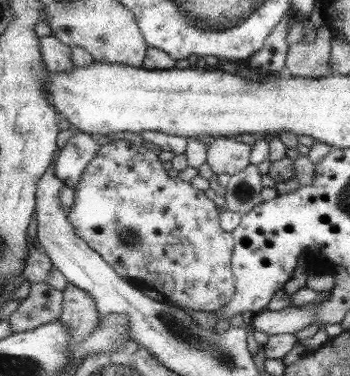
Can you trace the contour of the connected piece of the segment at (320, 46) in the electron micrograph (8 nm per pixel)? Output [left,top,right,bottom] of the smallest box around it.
[285,26,333,78]

